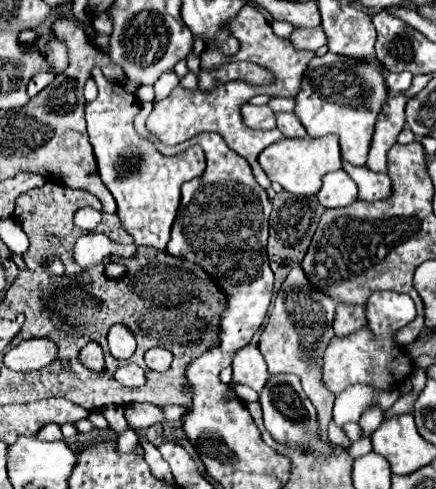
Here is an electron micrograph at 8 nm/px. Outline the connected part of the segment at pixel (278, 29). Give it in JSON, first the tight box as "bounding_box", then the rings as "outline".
{"bounding_box":[271,20,296,38],"outline":[[[273,20],[271,23],[272,29],[276,35],[282,38],[289,38],[291,33],[296,29],[291,23],[286,23],[286,21],[276,21]]]}

